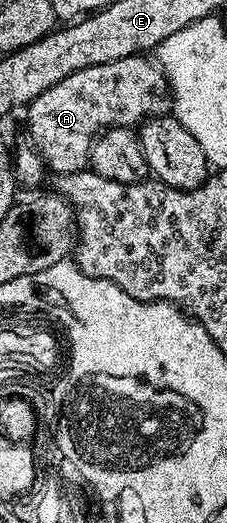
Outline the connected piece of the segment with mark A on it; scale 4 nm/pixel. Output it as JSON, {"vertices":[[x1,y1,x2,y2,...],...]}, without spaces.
{"vertices":[[143,55,122,57,113,63,101,63,93,67,85,67,81,71,73,71,61,83,41,91,26,106,27,133,30,144,43,158,48,170,59,169,63,173,79,173,88,168,91,160,91,144,104,129,112,127,135,127,148,115,163,115,172,108,173,102,169,96,167,77,154,60]]}

